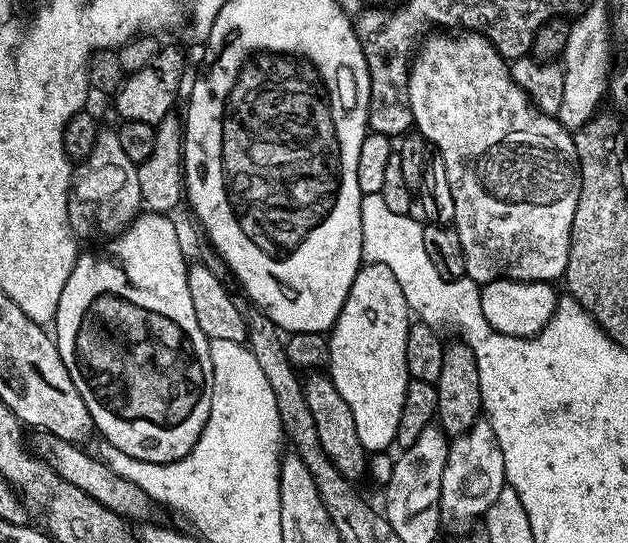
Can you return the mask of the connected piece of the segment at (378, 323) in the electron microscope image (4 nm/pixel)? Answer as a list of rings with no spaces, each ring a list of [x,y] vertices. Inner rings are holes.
[[[374,262],[362,265],[351,284],[351,292],[347,292],[347,300],[339,312],[337,322],[328,335],[329,365],[327,373],[333,379],[335,388],[339,388],[339,396],[347,400],[347,408],[351,408],[351,416],[355,416],[355,432],[359,432],[359,444],[363,444],[366,452],[388,451],[397,440],[399,418],[403,416],[403,400],[407,392],[407,384],[411,381],[407,372],[407,332],[411,325],[411,311],[403,296],[403,288],[399,288],[399,280],[387,264]]]

